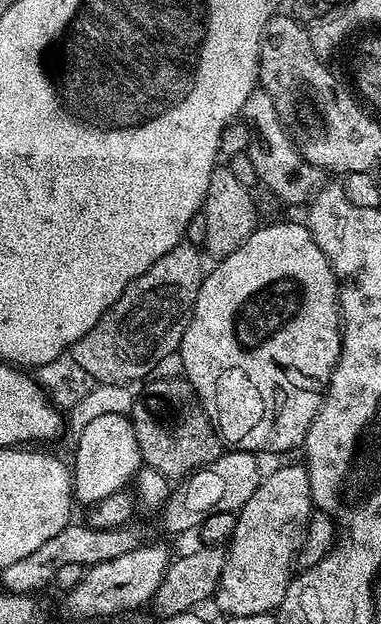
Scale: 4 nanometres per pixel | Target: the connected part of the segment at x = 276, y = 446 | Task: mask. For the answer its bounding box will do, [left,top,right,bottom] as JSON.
[178,221,342,454]

